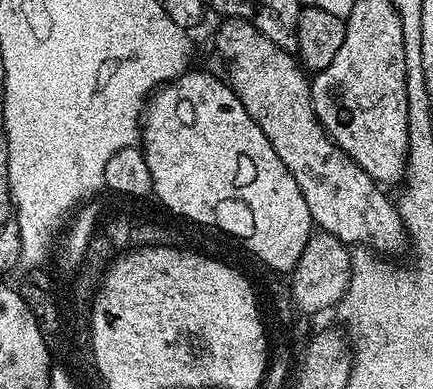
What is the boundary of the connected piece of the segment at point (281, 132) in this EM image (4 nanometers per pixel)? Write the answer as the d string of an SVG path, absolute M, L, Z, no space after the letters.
M225 23L217 33L217 49L229 68L228 84L236 91L243 107L247 107L247 115L251 115L251 119L259 123L259 131L267 135L267 143L275 147L275 155L283 159L283 167L291 171L291 179L299 183L299 191L303 191L303 199L307 203L307 211L311 211L314 226L320 232L335 235L335 239L345 245L372 247L381 255L397 253L401 248L406 248L405 225L397 214L396 204L391 197L389 201L385 194L388 192L372 181L367 173L329 138L329 132L319 123L309 94L311 81L298 58L288 50L275 47L275 43L271 43L271 39L267 39L254 25L237 23L234 24L234 29L229 25L232 24Z

